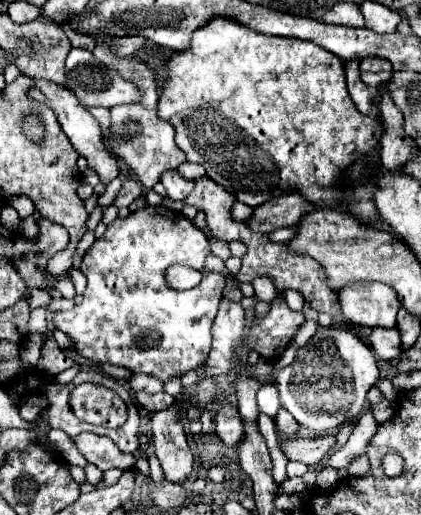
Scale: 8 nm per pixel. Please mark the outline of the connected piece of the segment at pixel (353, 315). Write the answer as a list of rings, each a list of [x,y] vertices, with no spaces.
[[[380,282],[350,284],[344,292],[338,292],[344,318],[358,326],[370,328],[394,328],[400,300],[392,288]]]

